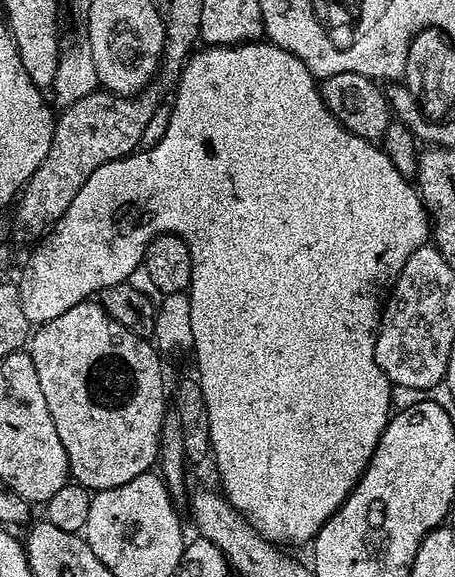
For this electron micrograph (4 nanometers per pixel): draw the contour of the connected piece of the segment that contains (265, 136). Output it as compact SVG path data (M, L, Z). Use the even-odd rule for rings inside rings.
M266 40L241 42L238 46L204 45L202 48L196 49L191 57L188 58L187 63L183 66L183 71L179 73L179 80L174 87L173 93L175 93L175 103L170 103L171 115L169 116L168 128L165 129L165 134L161 136L161 140L154 144L153 147L143 148L134 154L128 154L126 158L118 158L112 162L101 164L97 168L97 172L93 172L93 176L89 176L89 180L85 180L85 184L81 184L81 192L77 192L77 196L73 196L73 204L69 204L69 208L65 208L65 212L59 217L53 229L42 239L44 242L32 252L31 259L28 260L27 267L23 270L23 275L17 279L19 295L21 296L21 308L25 311L25 320L29 320L32 327L38 328L49 320L57 320L57 316L61 316L61 312L69 312L69 308L73 308L77 304L88 301L92 296L98 295L100 290L109 288L113 284L121 284L128 281L132 277L130 274L134 272L135 266L137 270L135 242L146 244L162 234L176 234L181 240L185 240L191 253L189 295L192 308L192 347L193 353L195 352L195 366L199 369L197 381L201 384L201 392L205 392L205 404L209 408L210 457L213 459L213 462L215 458L215 466L219 469L220 484L218 483L218 485L221 487L221 493L232 510L247 519L255 533L260 534L262 538L266 538L268 542L272 544L283 544L279 542L310 543L317 531L327 523L331 516L342 508L343 501L354 490L359 482L359 477L365 472L365 468L369 464L369 460L385 432L387 421L391 419L393 413L391 405L392 385L385 376L385 372L381 372L381 368L375 359L375 339L379 337L379 320L385 305L385 288L390 287L394 283L395 277L401 272L401 268L405 268L405 260L409 260L409 256L413 252L417 252L417 248L421 248L428 241L433 226L429 221L426 206L419 199L418 189L408 179L404 178L401 172L397 172L397 168L390 156L387 155L386 150L380 148L374 141L349 132L331 115L331 110L323 102L321 86L315 75L311 74L309 68L305 68L305 64L301 64L301 60L297 60L297 56L293 56L285 48L274 46L272 42Z

